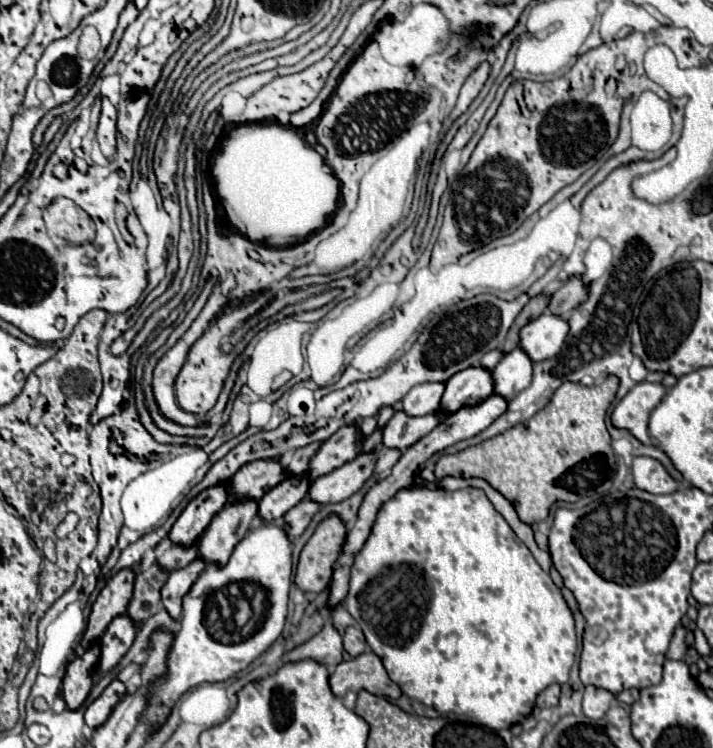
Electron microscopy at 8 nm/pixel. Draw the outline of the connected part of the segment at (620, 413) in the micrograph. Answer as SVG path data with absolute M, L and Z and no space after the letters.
M641 381L637 383L615 407L611 421L615 427L629 429L641 443L651 445L653 439L647 431L651 411L661 403L665 387L661 383Z

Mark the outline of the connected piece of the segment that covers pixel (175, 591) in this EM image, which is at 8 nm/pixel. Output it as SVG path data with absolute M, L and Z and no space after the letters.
M195 559L191 565L169 573L169 577L161 589L161 601L173 619L181 617L181 599L191 589L191 585L195 583L195 577L203 569L205 569L205 563L201 559Z

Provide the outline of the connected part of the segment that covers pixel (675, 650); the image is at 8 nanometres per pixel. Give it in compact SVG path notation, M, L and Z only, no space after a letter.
M681 625L676 628L671 643L669 644L666 656L668 659L683 660L687 651L685 636L687 630Z

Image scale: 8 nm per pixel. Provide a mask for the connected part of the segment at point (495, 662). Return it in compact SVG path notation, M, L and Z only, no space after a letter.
M409 487L397 491L395 497L391 497L381 511L377 513L377 521L371 529L371 535L359 555L355 557L353 569L351 569L351 581L349 581L349 595L343 603L343 607L353 615L353 619L359 623L359 627L365 633L367 645L379 659L383 661L389 677L399 685L403 695L417 699L425 703L427 707L433 707L439 713L459 713L479 719L481 725L487 725L489 729L509 729L515 723L521 723L535 705L537 693L541 693L551 683L567 683L569 669L575 661L575 621L571 615L571 609L567 607L565 599L561 597L561 591L555 587L551 577L539 567L531 551L525 547L523 541L517 539L513 529L507 525L507 521L495 511L483 489L467 487L459 491L445 491L445 489L427 489L427 487Z

